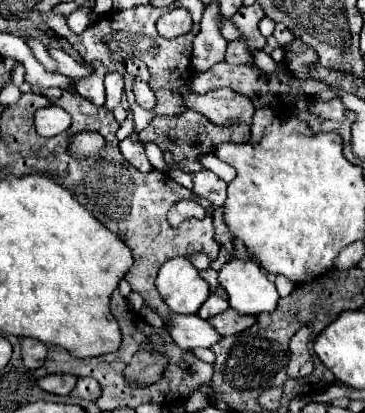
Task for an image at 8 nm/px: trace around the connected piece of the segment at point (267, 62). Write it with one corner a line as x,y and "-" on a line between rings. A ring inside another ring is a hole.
263,50
252,52
255,64
261,68
267,74
274,72
280,72
282,67
277,64
269,54
266,54

